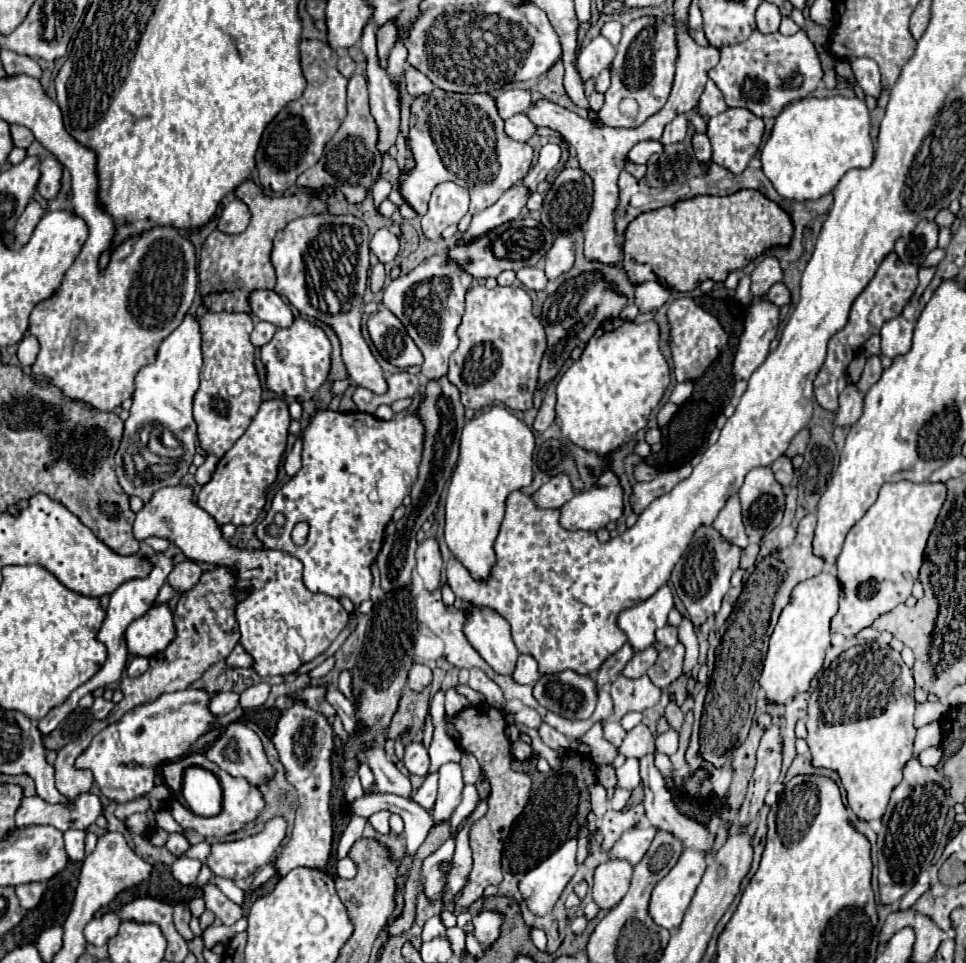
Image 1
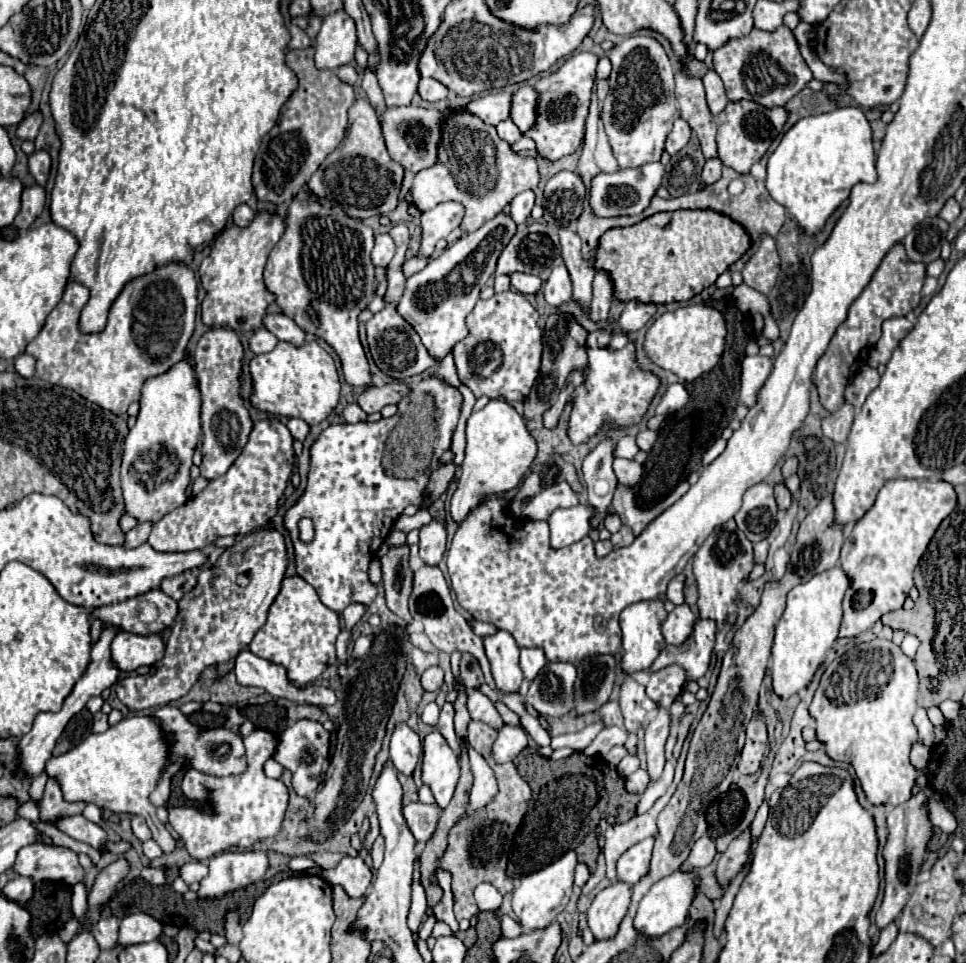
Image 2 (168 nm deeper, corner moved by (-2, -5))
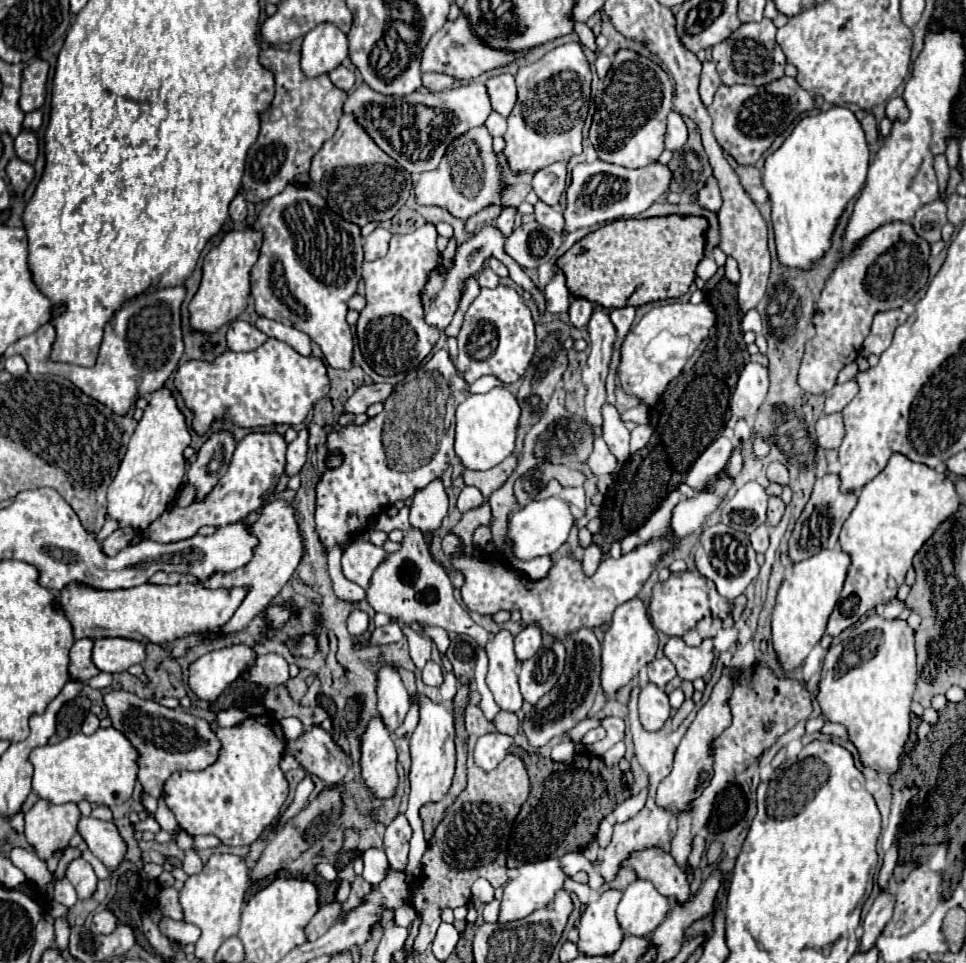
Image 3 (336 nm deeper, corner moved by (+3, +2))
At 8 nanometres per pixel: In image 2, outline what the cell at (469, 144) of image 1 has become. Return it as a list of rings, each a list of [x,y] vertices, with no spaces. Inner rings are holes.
[[[450,106],[448,110],[448,116],[440,124],[442,138],[436,164],[414,176],[414,204],[420,212],[426,212],[440,202],[458,200],[466,206],[466,216],[460,228],[464,232],[474,232],[504,210],[516,194],[538,186],[538,164],[536,158],[520,156],[506,140],[498,138],[496,126],[486,124],[466,108]]]

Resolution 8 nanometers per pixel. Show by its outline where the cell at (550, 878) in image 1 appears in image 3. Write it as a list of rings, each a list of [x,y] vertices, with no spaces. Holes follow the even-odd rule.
[[[549,859],[549,861],[535,861],[535,863],[525,863],[519,867],[519,875],[511,881],[507,881],[503,889],[503,899],[501,899],[501,909],[499,909],[499,923],[509,923],[523,919],[531,915],[533,911],[549,905],[553,901],[557,889],[563,889],[563,879],[565,873],[559,867],[559,859]]]

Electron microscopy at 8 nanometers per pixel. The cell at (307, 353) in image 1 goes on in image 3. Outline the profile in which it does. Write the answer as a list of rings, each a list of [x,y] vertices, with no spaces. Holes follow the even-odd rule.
[[[267,339],[261,347],[249,353],[233,353],[225,351],[213,361],[199,361],[191,359],[175,371],[175,389],[181,393],[185,407],[193,413],[193,431],[197,435],[209,435],[211,425],[217,419],[229,415],[235,427],[255,429],[255,427],[269,427],[269,425],[299,425],[307,419],[309,411],[315,403],[329,393],[329,379],[327,369],[321,359],[317,357],[301,357],[295,349],[285,345],[277,339]]]

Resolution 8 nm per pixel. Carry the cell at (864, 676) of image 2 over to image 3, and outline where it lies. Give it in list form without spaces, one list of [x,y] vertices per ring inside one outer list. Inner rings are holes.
[[[869,615],[853,627],[847,641],[829,647],[817,693],[823,715],[849,729],[849,741],[859,749],[863,765],[879,765],[887,775],[899,769],[899,755],[909,737],[909,705],[917,683],[913,635],[903,619]]]

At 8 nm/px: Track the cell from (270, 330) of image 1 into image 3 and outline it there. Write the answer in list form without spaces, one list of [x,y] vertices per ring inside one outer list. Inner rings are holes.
[[[233,321],[227,329],[227,349],[229,351],[253,351],[267,341],[267,335],[261,333],[255,325],[245,321]]]

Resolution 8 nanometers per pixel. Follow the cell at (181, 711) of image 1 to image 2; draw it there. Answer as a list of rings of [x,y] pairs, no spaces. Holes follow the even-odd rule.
[[[140,714],[140,716],[120,720],[116,726],[110,726],[102,734],[90,734],[82,744],[74,746],[70,752],[50,758],[46,764],[46,772],[48,772],[48,776],[58,778],[58,784],[60,784],[68,802],[84,800],[84,802],[96,804],[102,810],[108,808],[114,814],[140,814],[140,816],[144,816],[148,828],[152,830],[152,838],[158,842],[158,846],[164,850],[164,854],[170,854],[176,850],[176,838],[156,818],[156,808],[152,806],[148,796],[156,788],[166,766],[170,764],[170,748],[172,746],[174,746],[174,734],[168,734],[166,730],[162,730],[160,718]]]

